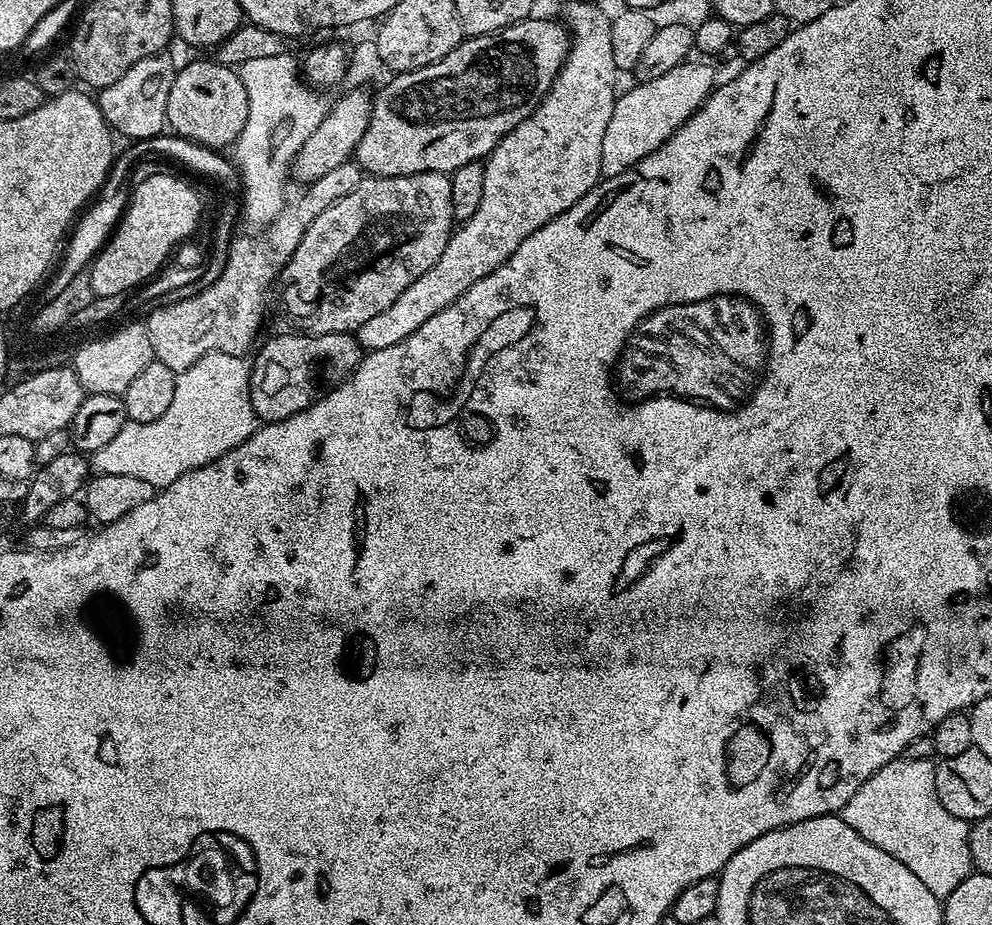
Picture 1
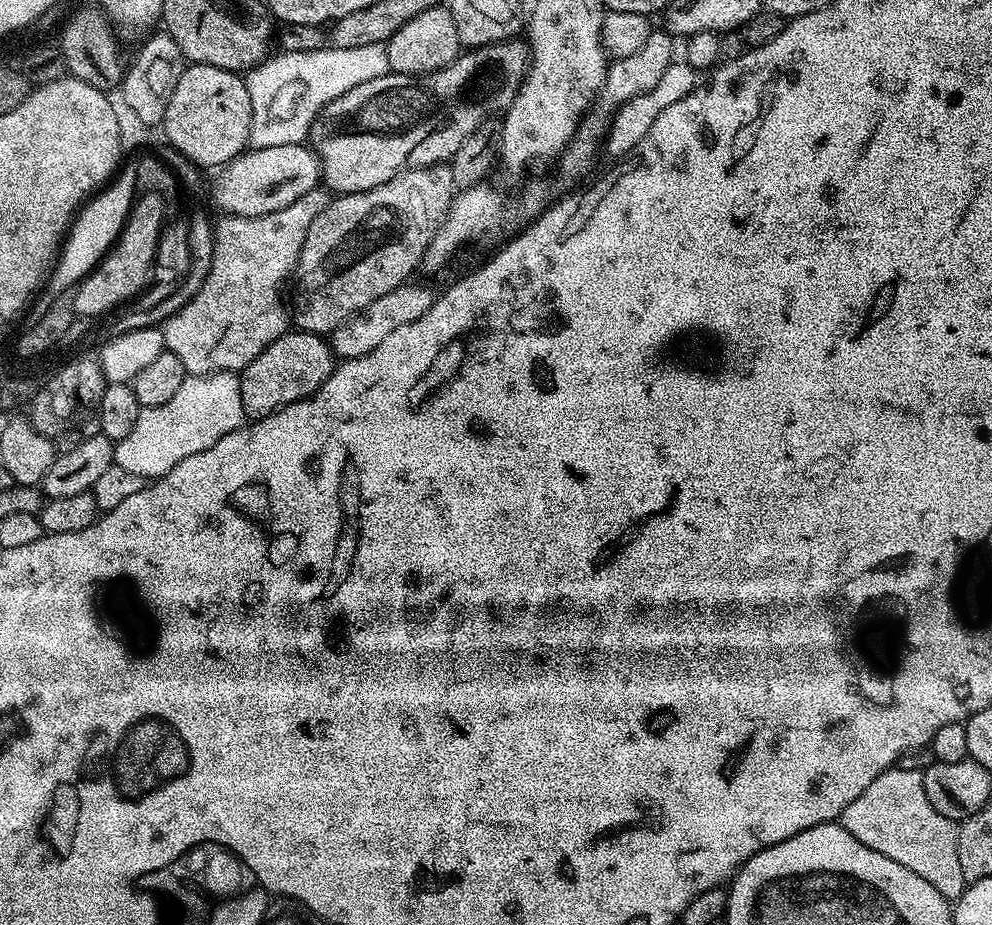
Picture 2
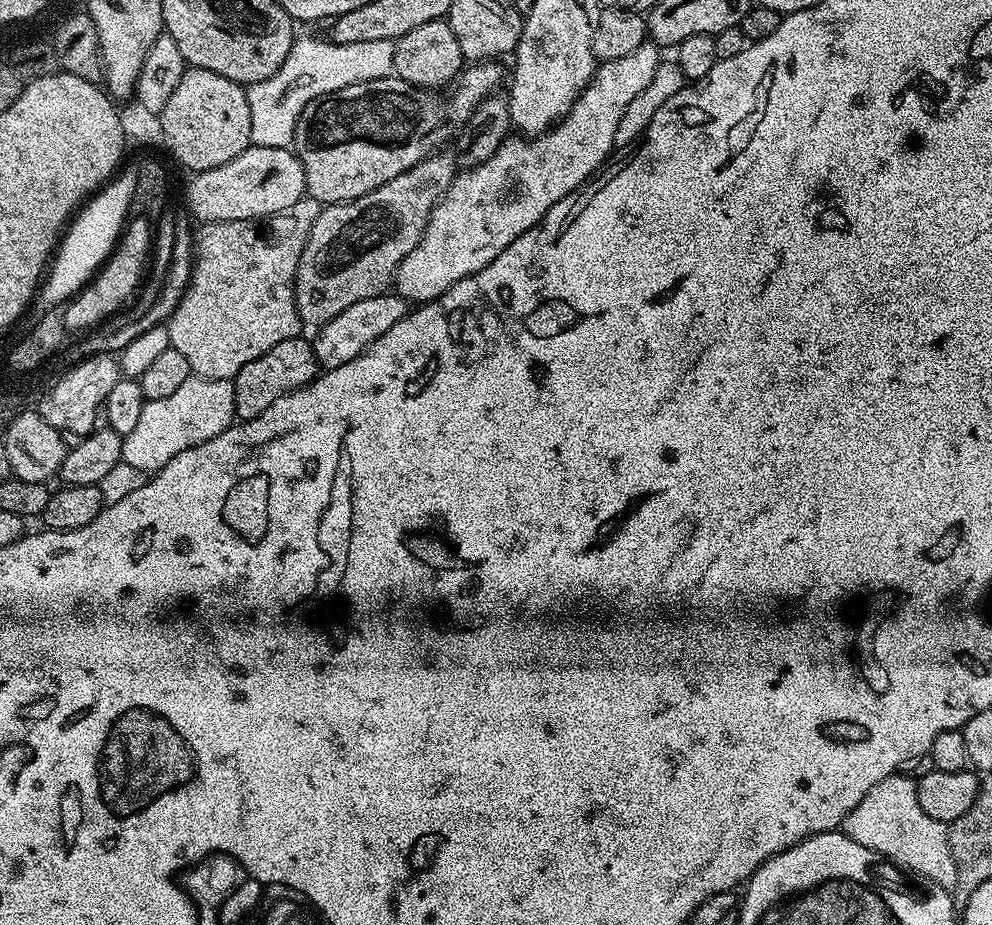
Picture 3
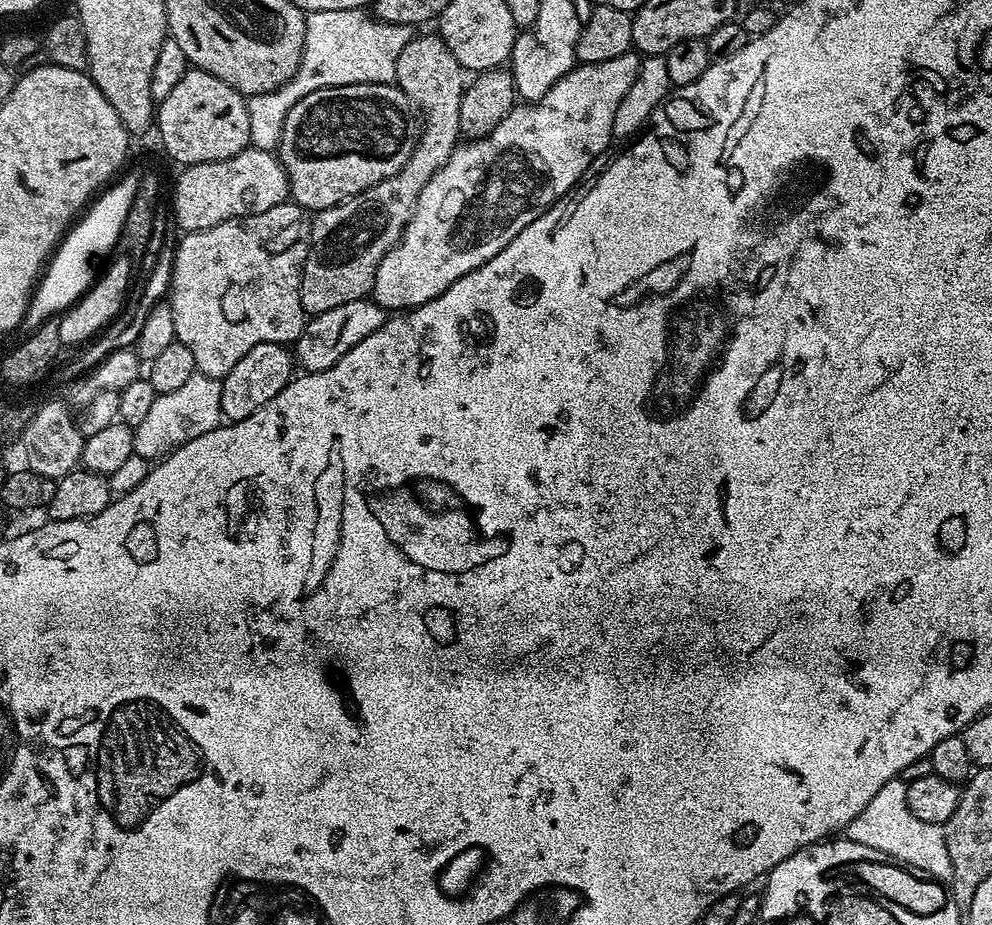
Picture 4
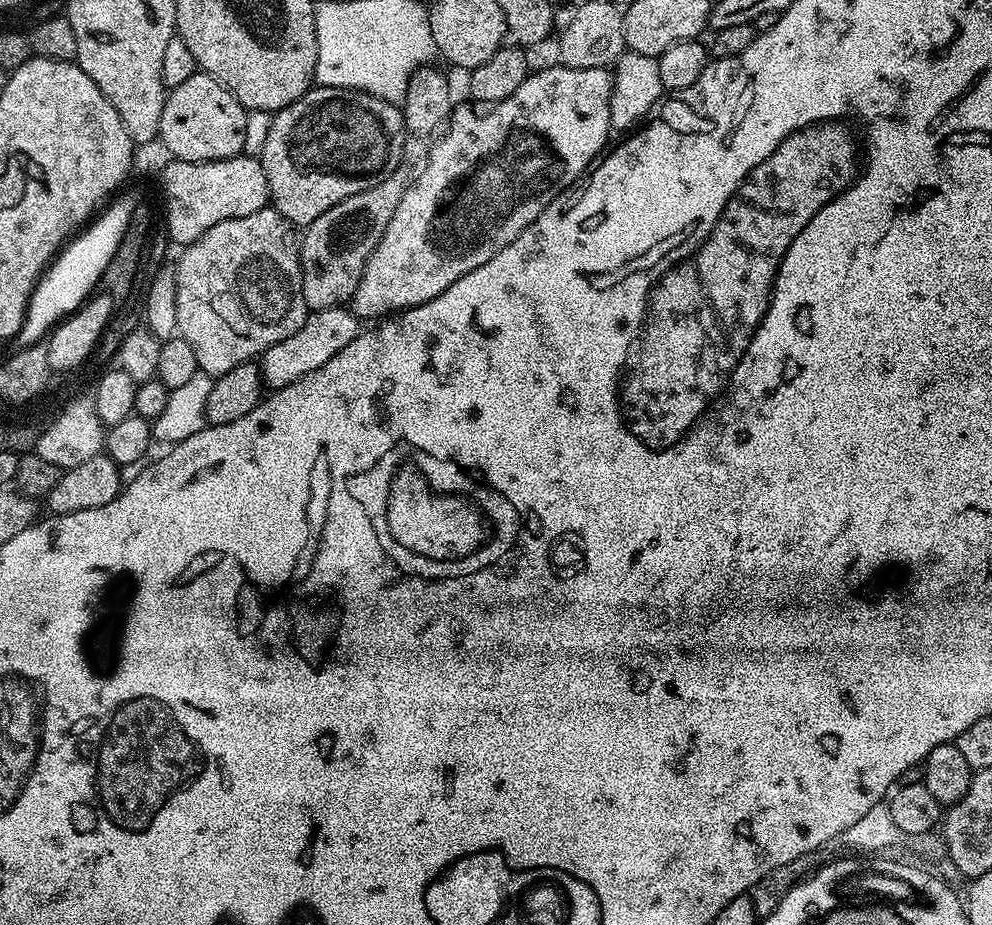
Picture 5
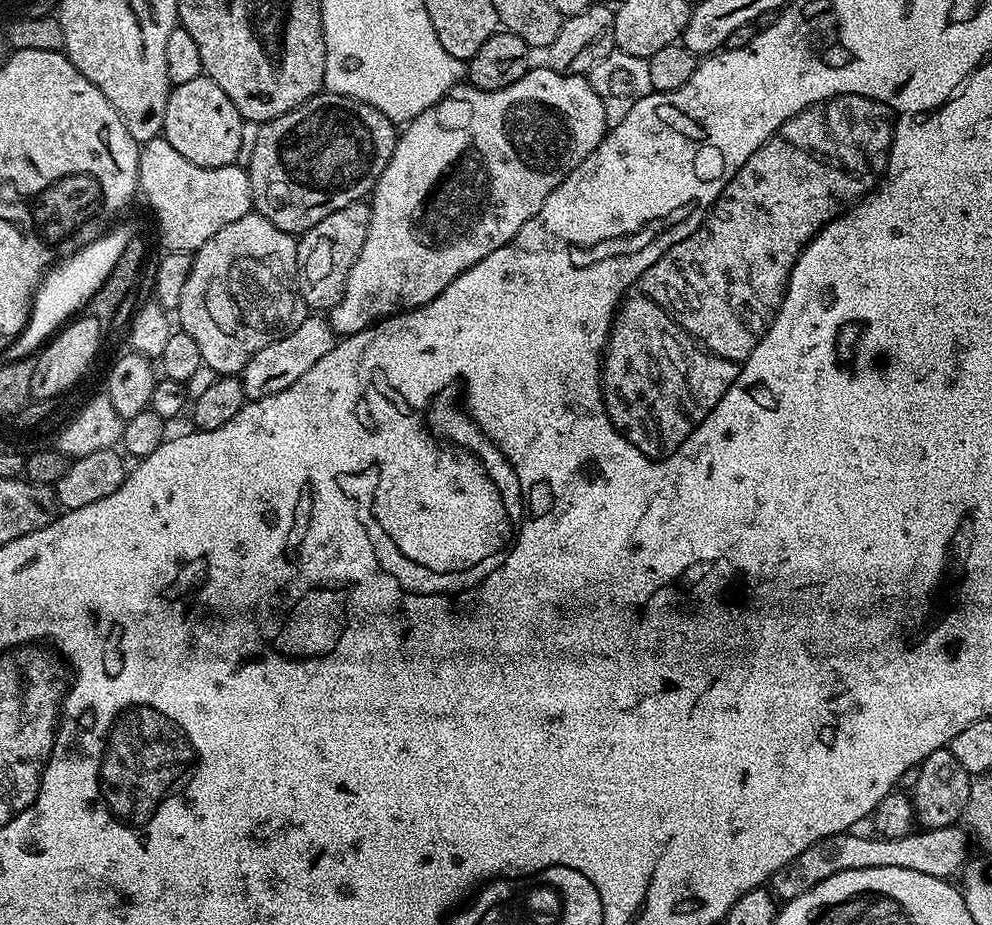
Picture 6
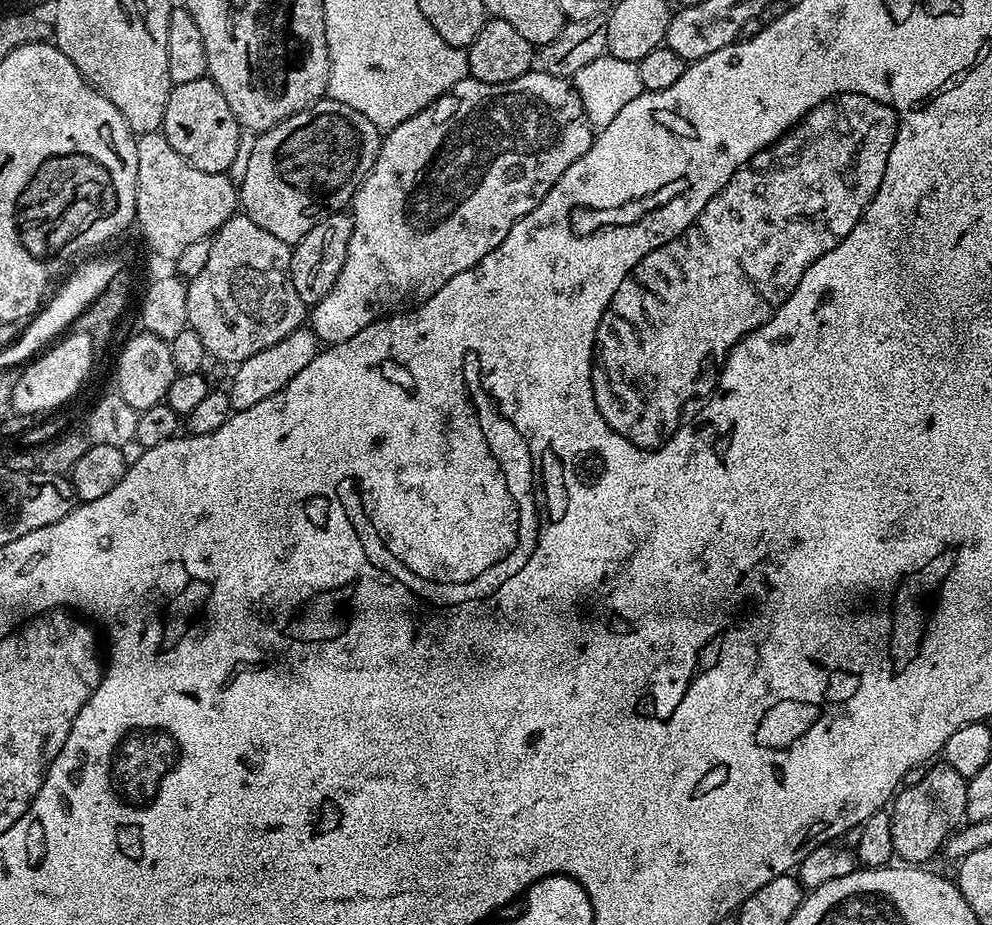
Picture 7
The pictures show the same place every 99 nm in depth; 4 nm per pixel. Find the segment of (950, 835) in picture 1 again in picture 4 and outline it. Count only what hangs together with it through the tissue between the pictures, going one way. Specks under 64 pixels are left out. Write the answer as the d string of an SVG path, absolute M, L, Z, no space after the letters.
M903 779L886 782L886 786L882 786L882 790L874 794L874 798L870 798L866 810L862 810L862 814L858 814L858 818L848 824L847 839L874 850L882 850L882 854L886 854L891 860L908 864L933 880L951 881L950 850L946 850L944 829L939 824L922 822L922 818L914 818L914 814L910 814L910 806L906 806L907 789L908 785Z

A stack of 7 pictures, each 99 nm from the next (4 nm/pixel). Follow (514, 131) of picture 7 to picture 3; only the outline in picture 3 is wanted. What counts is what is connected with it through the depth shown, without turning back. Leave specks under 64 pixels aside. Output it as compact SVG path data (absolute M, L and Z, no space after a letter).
M645 38L634 54L603 61L591 82L550 130L531 139L513 135L502 141L486 162L457 171L452 185L433 206L418 246L398 266L395 291L417 305L437 300L454 282L494 262L514 238L533 228L559 200L573 195L575 188L617 147L618 122L622 122L626 106L650 86L654 70L662 63L660 55L660 45Z

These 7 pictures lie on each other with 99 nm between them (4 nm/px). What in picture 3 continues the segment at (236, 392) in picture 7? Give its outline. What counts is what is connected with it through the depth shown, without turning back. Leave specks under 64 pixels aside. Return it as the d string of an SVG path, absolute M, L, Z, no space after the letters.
M399 294L366 298L362 302L354 302L354 306L346 306L342 314L319 325L315 329L316 337L311 337L310 343L316 355L317 365L324 370L346 366L350 358L358 358L358 354L362 354L374 341L382 338L382 334L386 334L386 330L390 330L390 326L394 326L394 322L402 319L409 310L409 301Z

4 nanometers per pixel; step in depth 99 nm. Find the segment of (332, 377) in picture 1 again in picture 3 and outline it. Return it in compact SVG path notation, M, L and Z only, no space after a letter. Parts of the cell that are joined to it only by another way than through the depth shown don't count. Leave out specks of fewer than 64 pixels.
M293 338L286 342L278 342L278 346L270 346L270 350L254 358L254 362L246 362L246 366L242 366L242 370L238 370L238 374L232 380L235 419L243 422L250 418L258 418L258 414L262 414L262 410L266 410L270 402L278 402L278 398L296 388L304 387L316 379L317 375L316 355L307 339Z

